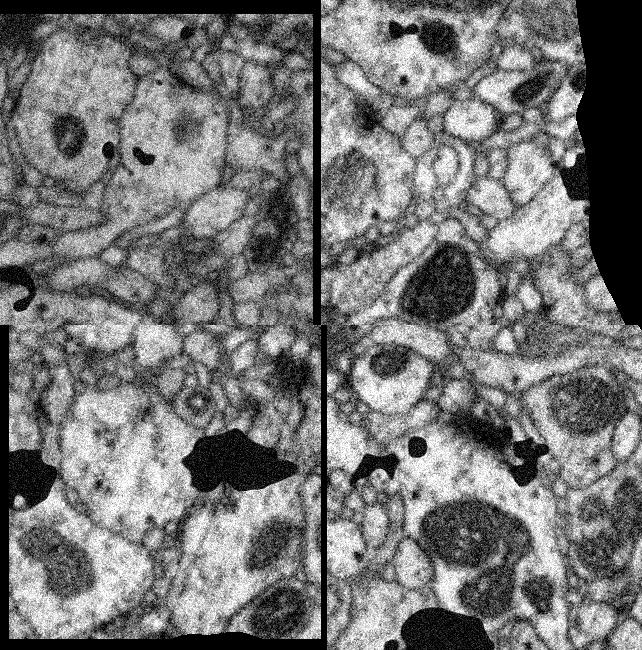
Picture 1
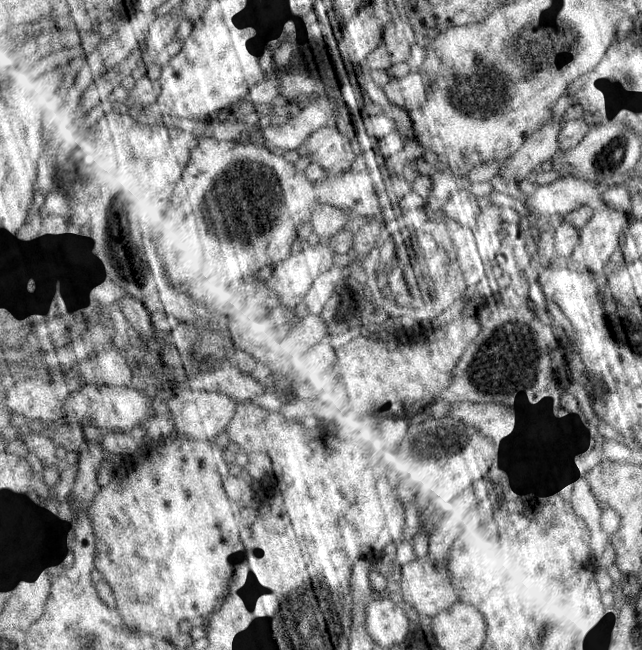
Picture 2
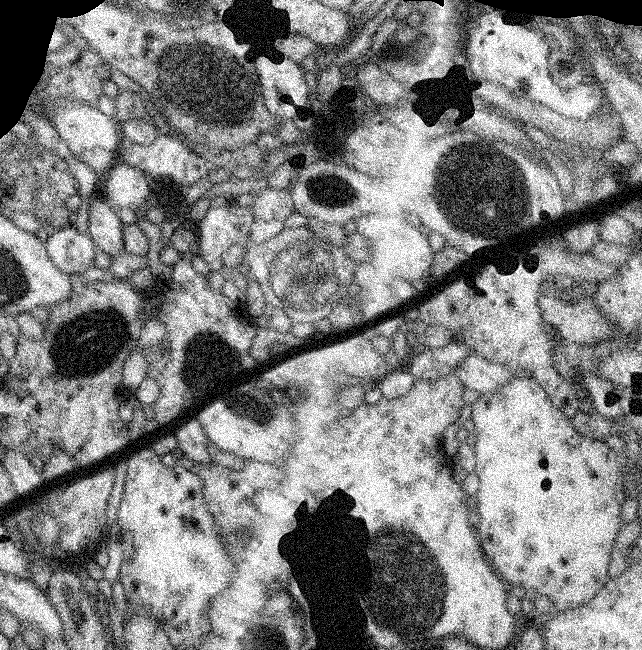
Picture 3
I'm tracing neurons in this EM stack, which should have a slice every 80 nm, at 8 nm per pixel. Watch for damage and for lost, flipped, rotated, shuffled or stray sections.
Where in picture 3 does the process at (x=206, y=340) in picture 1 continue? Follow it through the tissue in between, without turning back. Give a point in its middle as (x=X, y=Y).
(x=417, y=573)

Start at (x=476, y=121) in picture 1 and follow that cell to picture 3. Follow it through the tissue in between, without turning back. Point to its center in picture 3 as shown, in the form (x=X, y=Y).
(x=126, y=186)

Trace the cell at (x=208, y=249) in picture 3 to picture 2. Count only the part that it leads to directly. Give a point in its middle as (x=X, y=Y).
(x=489, y=222)

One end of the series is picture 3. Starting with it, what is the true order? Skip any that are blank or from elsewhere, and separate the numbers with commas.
3, 2, 1

